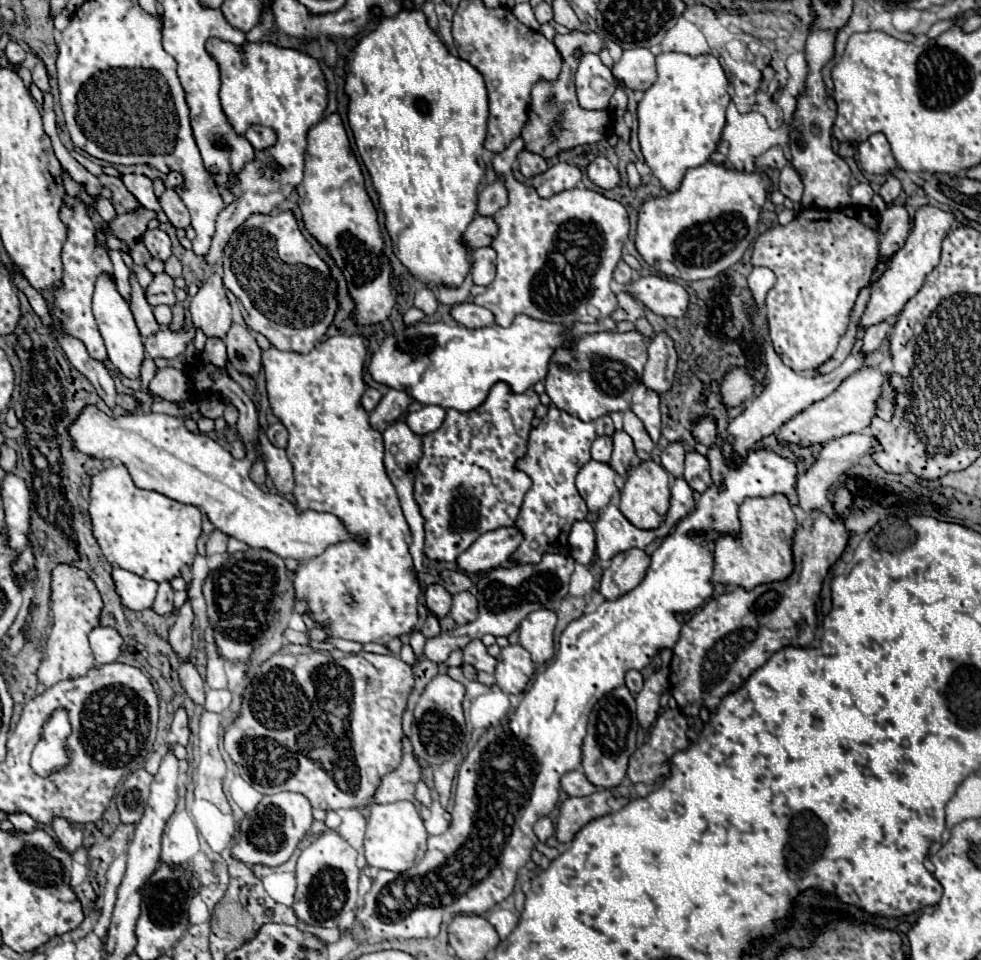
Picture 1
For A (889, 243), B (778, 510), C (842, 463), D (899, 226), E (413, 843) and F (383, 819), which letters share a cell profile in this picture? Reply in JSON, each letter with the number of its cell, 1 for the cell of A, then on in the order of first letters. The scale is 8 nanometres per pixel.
{"A":1,"B":2,"C":3,"D":1,"E":4,"F":4}

